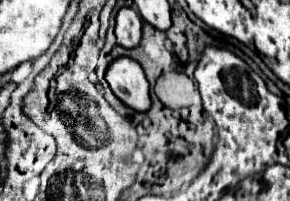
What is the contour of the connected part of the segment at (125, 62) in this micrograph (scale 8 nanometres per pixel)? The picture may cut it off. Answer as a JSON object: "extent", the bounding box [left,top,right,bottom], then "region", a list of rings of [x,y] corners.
{"extent":[106,58,152,112],"region":[[[118,58],[110,64],[106,72],[106,80],[112,92],[132,110],[146,112],[152,106],[150,84],[144,76],[142,66],[132,58]]]}

